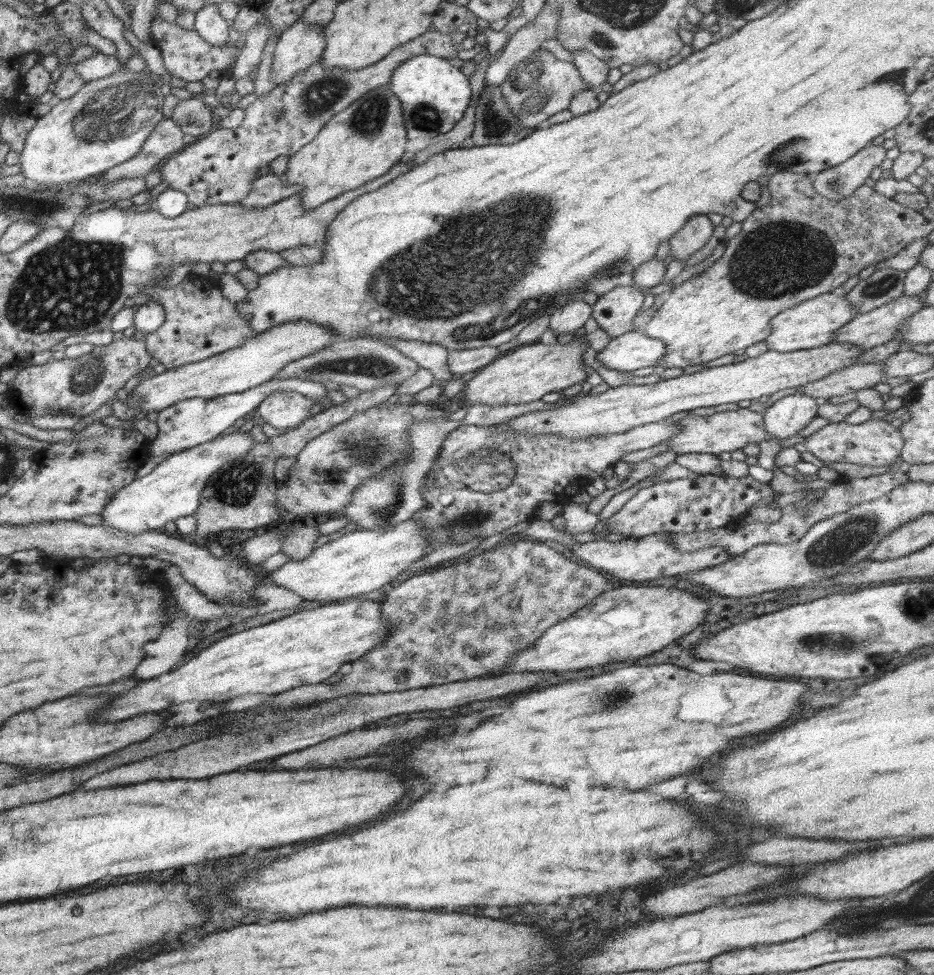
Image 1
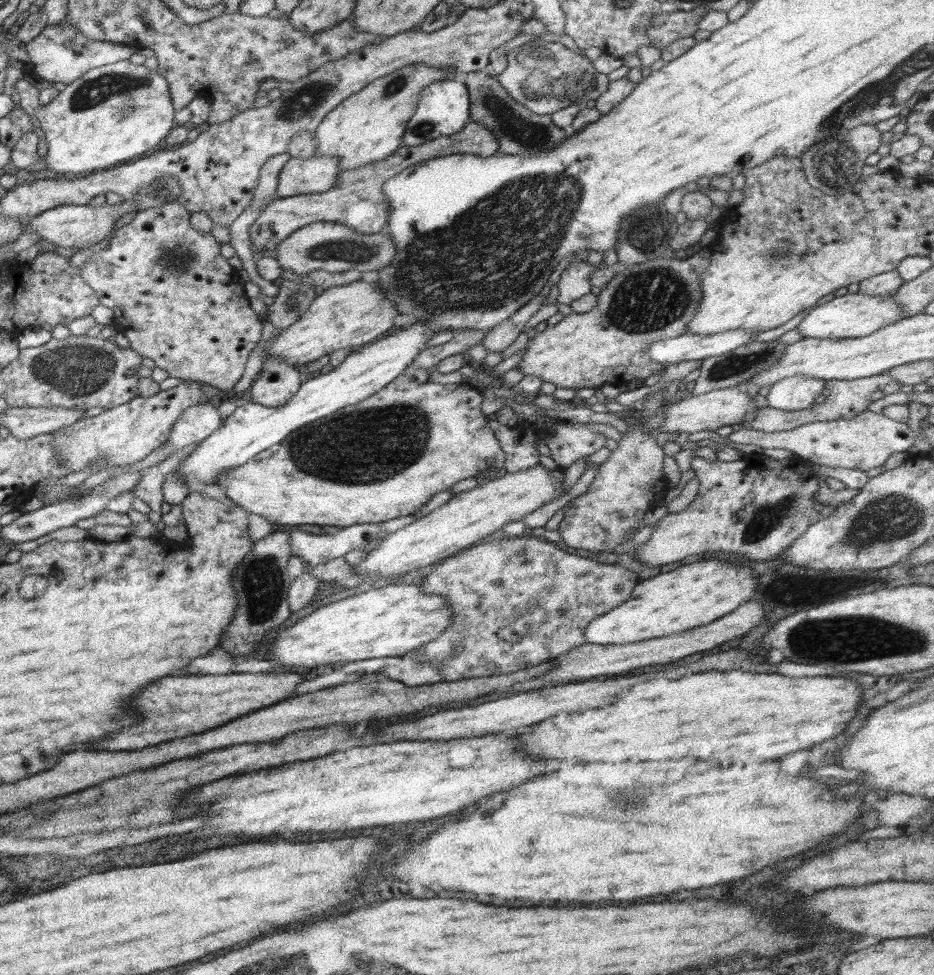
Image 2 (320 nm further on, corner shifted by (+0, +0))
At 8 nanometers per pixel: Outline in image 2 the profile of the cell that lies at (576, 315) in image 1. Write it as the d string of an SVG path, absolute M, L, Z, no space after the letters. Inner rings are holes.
M586 261L572 262L562 272L558 286L557 304L570 306L574 300L591 293L589 277L594 272L594 267Z

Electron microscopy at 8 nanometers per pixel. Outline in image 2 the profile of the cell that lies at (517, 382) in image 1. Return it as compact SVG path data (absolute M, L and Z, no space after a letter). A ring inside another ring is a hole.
M712 245L704 247L694 256L681 260L660 257L642 264L626 265L626 269L613 277L598 294L596 308L582 314L567 315L557 324L548 325L541 333L533 331L526 344L526 353L516 370L523 373L524 377L536 376L543 382L552 382L557 388L573 389L598 389L608 384L627 386L631 380L645 381L648 377L658 375L658 371L666 367L650 360L650 345L687 333L687 326L697 313L696 306L700 306L702 301L700 275L710 265L711 248Z

